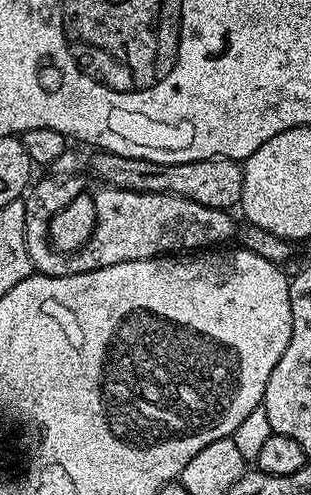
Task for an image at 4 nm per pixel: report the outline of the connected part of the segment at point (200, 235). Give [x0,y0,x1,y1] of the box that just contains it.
[23,177,233,277]

